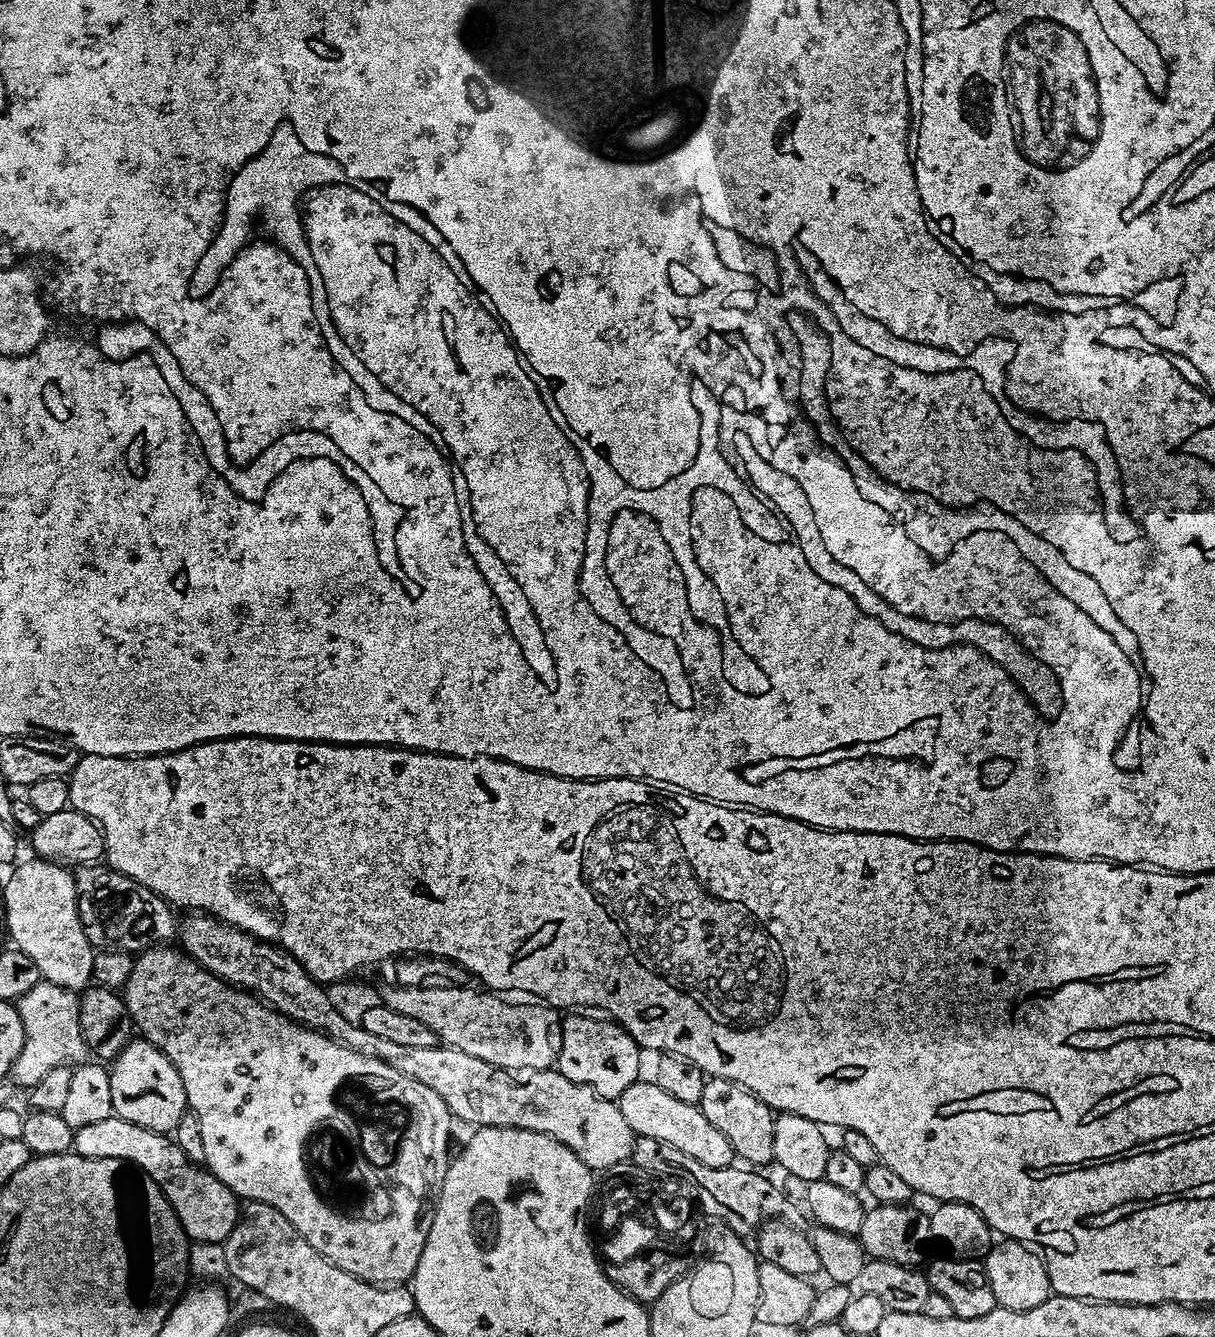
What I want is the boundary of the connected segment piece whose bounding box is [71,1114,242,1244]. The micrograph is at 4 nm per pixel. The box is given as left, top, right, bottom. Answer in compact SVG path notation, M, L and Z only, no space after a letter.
M113 1114L110 1118L102 1118L102 1122L90 1122L90 1126L75 1129L71 1151L86 1158L118 1158L149 1176L176 1211L189 1241L223 1244L238 1222L241 1201L207 1167L196 1165L172 1139L171 1135L151 1132Z

